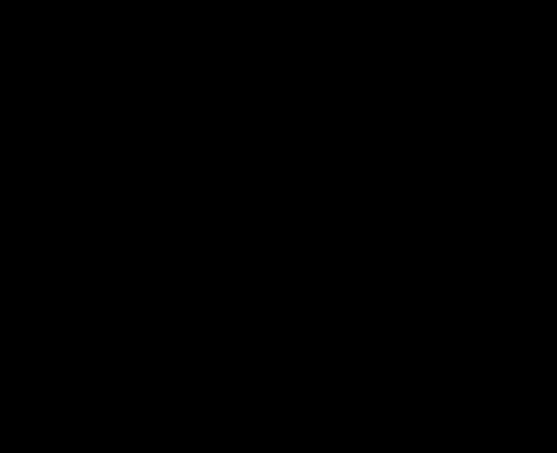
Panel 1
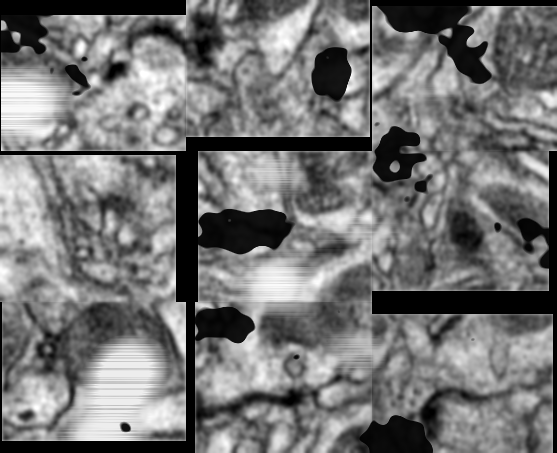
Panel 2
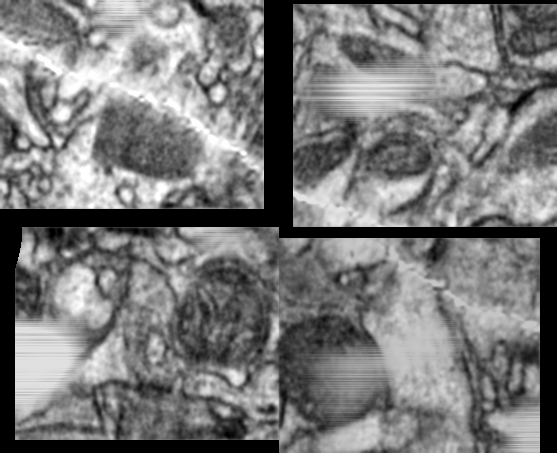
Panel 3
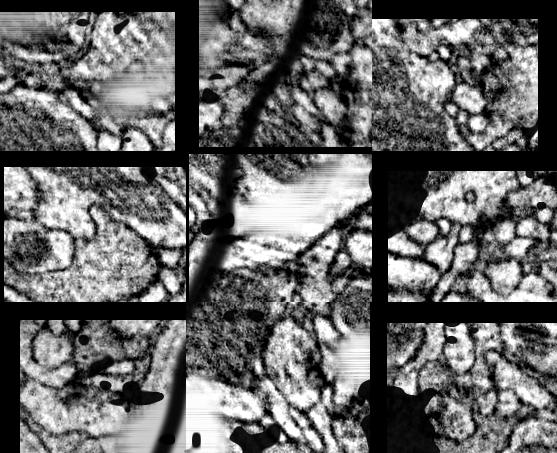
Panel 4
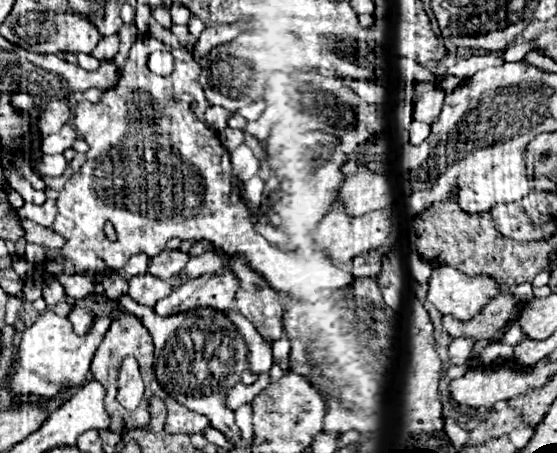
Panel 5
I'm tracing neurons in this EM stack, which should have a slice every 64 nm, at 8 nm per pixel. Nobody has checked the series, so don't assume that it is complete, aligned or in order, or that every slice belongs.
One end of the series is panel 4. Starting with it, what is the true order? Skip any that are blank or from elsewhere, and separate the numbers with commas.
4, 5, 3, 2

